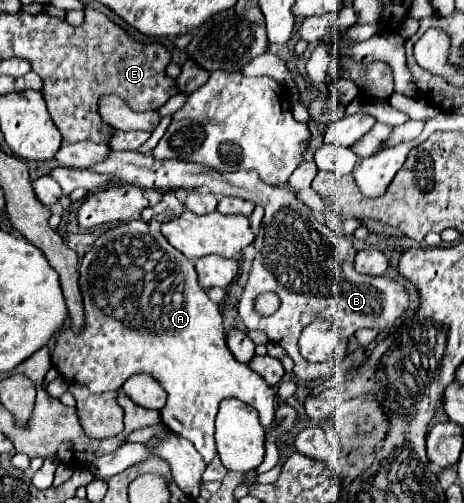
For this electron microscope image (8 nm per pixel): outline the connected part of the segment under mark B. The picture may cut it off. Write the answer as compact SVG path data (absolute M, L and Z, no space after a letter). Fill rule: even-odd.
M110 152L102 162L96 162L92 170L98 172L98 174L114 174L120 182L134 184L134 186L140 186L140 188L154 188L154 190L162 190L162 192L172 192L172 190L178 190L178 188L184 188L184 190L192 192L192 190L204 188L206 192L212 192L212 194L216 194L216 196L238 196L238 198L242 198L242 200L250 200L250 202L254 202L254 204L264 206L264 212L266 212L266 214L264 214L264 220L262 220L262 226L260 226L260 234L258 234L256 240L254 240L256 258L254 258L254 262L252 262L252 270L250 270L250 276L248 276L248 284L246 284L246 288L244 288L244 294L242 294L242 298L240 298L240 302L238 302L238 312L240 312L240 318L242 318L242 322L246 324L248 330L262 330L262 332L266 332L266 336L268 336L270 342L280 344L280 346L286 350L286 354L294 360L294 376L296 376L298 380L312 382L312 380L318 380L318 378L328 378L328 376L332 374L332 372L318 372L318 364L310 364L310 362L306 362L306 360L300 356L298 348L296 348L296 344L298 344L298 336L300 336L302 328L308 326L312 320L316 320L316 318L320 318L320 320L330 320L336 328L352 328L352 334L354 334L354 328L376 328L376 330L386 330L386 328L390 328L390 326L396 322L396 318L400 318L400 316L404 314L404 310L408 308L408 294L404 292L404 288L402 288L400 284L396 284L394 280L390 280L390 278L386 278L386 276L362 276L362 274L358 274L358 272L354 270L354 254L356 254L356 250L354 250L352 242L350 242L346 236L338 236L338 234L334 234L326 224L318 222L316 216L314 216L314 212L312 212L312 210L310 210L302 200L298 200L296 194L294 194L292 190L282 188L282 186L270 186L270 184L262 182L260 176L258 176L254 170L218 172L218 170L206 168L206 166L202 166L202 164L196 164L196 162L184 162L184 160L166 160L166 162L162 162L162 160L156 160L154 156L146 156L146 154L138 154L138 152ZM264 292L274 292L274 294L278 294L278 298L280 298L280 302L282 302L280 308L278 308L274 314L270 314L270 316L262 316L262 314L254 308L254 306L256 306L256 296L258 296L258 294L264 294Z

